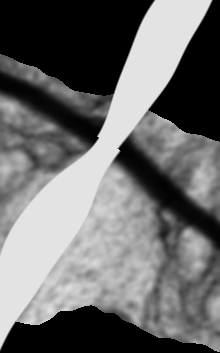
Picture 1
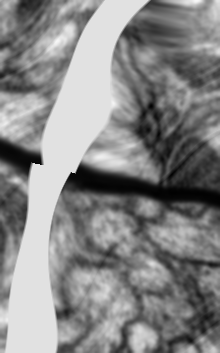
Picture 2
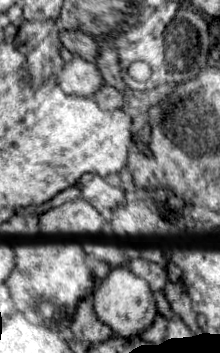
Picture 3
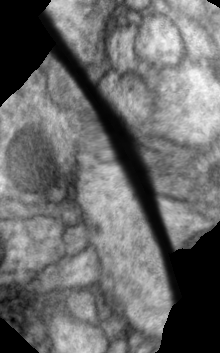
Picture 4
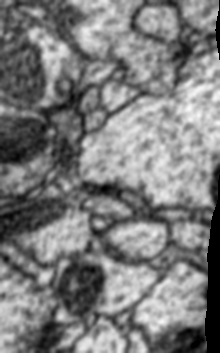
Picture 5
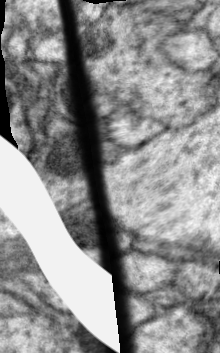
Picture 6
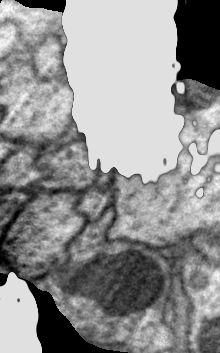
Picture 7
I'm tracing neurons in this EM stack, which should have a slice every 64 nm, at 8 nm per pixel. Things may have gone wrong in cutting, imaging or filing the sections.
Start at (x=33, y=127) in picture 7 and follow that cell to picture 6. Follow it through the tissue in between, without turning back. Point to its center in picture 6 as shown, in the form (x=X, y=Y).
(x=169, y=352)

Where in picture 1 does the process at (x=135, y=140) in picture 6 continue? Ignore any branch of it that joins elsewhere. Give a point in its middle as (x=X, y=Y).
(x=12, y=166)

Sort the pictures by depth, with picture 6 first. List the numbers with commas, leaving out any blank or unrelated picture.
6, 5, 3, 1, 4, 2, 7

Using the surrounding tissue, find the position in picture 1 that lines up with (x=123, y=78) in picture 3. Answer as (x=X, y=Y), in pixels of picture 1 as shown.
(x=32, y=134)

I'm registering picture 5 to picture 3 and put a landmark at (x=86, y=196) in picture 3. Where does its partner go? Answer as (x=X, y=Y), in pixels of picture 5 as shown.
(x=117, y=215)

